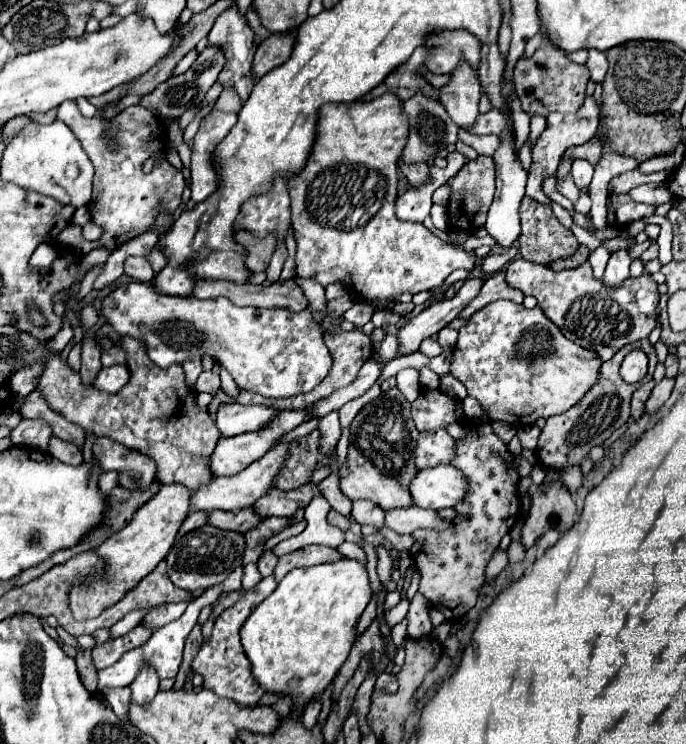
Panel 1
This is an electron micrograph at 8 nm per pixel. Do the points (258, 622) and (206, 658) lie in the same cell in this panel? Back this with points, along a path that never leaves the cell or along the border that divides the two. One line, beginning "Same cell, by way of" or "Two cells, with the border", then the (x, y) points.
Two cells, with the border (261, 687), (257, 685), (257, 680), (253, 677), (251, 662), (244, 652), (240, 632), (249, 615), (276, 590), (277, 583)

